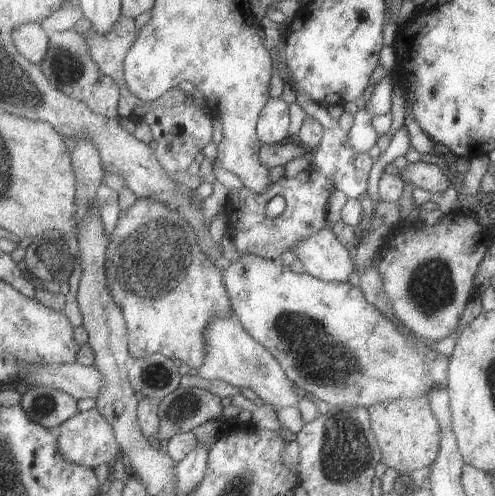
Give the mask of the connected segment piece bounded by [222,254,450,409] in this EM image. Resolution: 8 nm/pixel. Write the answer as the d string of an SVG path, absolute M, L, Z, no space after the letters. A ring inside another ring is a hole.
M254 254L241 255L238 260L226 263L222 271L233 315L254 340L272 353L302 395L324 400L331 406L368 409L402 397L416 400L418 396L427 396L434 386L448 387L450 357L428 348L422 341L406 338L398 324L382 316L366 300L361 288L351 283L326 282L307 272L295 273L279 260Z

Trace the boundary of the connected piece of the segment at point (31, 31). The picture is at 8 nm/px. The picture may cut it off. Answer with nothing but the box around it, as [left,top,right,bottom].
[14,23,51,65]

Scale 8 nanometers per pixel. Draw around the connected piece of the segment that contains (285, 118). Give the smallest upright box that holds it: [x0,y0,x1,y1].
[257,97,290,144]

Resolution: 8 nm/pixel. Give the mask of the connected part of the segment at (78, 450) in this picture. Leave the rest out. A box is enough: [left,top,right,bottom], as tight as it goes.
[59,407,118,468]

